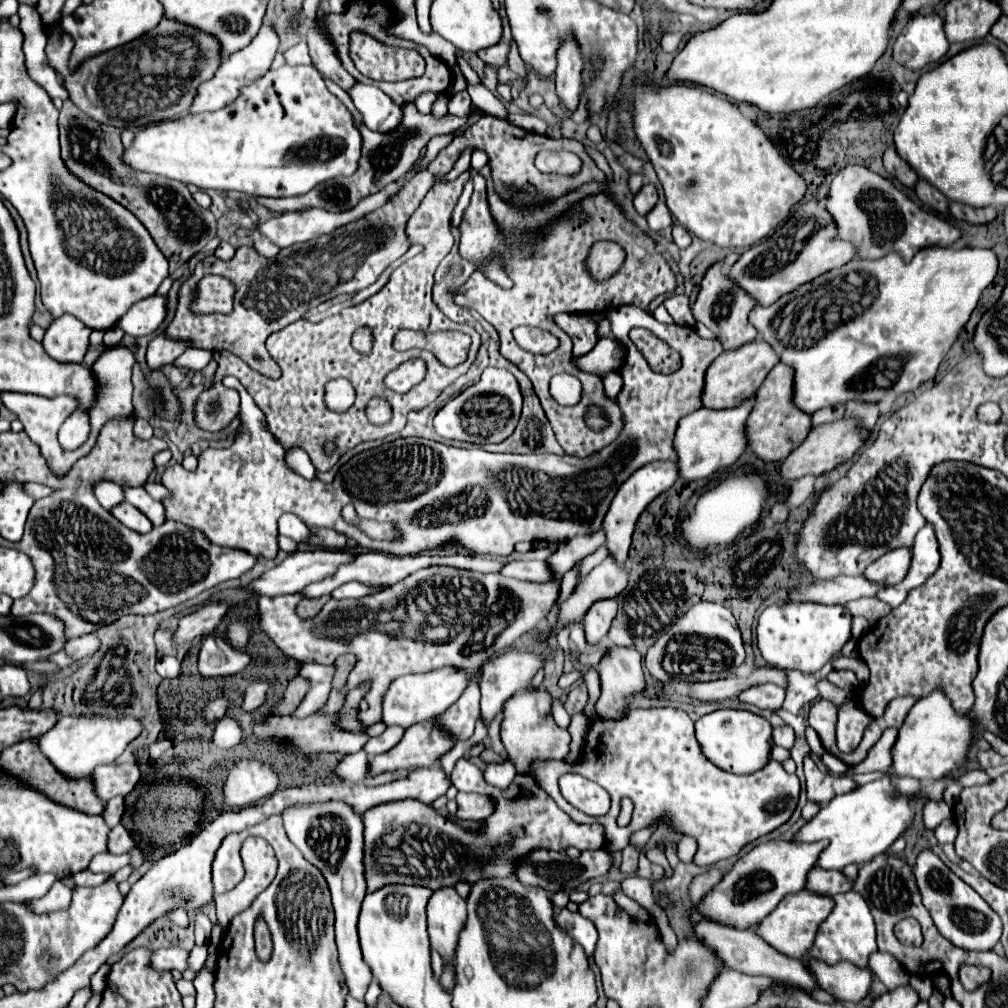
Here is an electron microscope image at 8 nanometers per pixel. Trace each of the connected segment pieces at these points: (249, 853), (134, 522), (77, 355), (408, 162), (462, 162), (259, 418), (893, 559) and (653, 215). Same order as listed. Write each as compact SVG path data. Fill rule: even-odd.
M248 838L242 846L242 860L246 868L244 880L228 894L216 896L218 922L228 926L230 920L250 906L250 902L274 880L278 860L270 844L262 838Z
M122 502L122 504L114 506L114 508L110 510L110 514L112 514L114 518L118 518L124 526L130 526L130 530L136 530L136 532L140 532L140 534L146 534L146 532L152 530L152 522L150 522L138 508L134 508L132 504Z
M60 316L44 334L44 350L56 362L82 364L86 350L90 348L90 328L86 328L74 316Z
M404 104L402 112L404 112L404 118L402 118L400 126L392 132L386 132L386 134L374 132L374 130L370 130L364 124L354 120L356 128L362 134L362 156L358 160L358 170L352 176L338 176L334 180L322 182L322 184L318 184L318 188L314 188L314 190L310 190L308 194L302 194L302 196L258 198L258 202L268 206L270 210L276 210L276 212L306 210L306 208L314 208L314 206L320 206L320 208L326 208L326 210L332 210L332 212L354 208L368 194L376 194L386 184L396 182L420 158L420 152L426 148L430 138L434 138L436 134L458 132L458 130L466 128L468 122L470 122L470 116L466 116L466 118L458 118L458 116L452 116L452 114L446 114L442 118L434 118L432 114L426 116L426 114L420 114L414 104Z
M466 148L462 154L460 154L460 158L456 160L456 164L454 164L454 168L450 170L450 174L446 174L442 180L438 180L438 182L446 182L446 180L454 180L454 178L458 178L464 170L468 170L470 168L470 156L472 156L472 152L474 152L474 148Z
M638 306L610 310L606 318L612 322L614 336L626 348L626 360L620 370L623 386L617 396L626 426L616 442L592 458L490 454L478 448L454 448L424 438L400 438L356 454L340 468L332 484L324 484L322 480L308 482L286 466L284 448L270 436L262 410L254 404L246 388L242 388L234 376L228 376L224 378L224 386L238 390L242 398L236 444L226 450L204 450L198 456L198 468L194 472L184 470L182 464L168 466L162 472L160 482L170 490L170 498L162 500L166 520L178 520L200 530L212 544L240 548L266 560L276 558L276 522L284 512L296 514L306 526L334 528L364 548L390 554L434 550L456 540L464 548L480 554L508 556L514 552L514 546L524 540L550 542L556 538L562 542L596 532L602 526L616 490L632 472L654 460L678 458L674 450L678 420L702 408L706 370L724 350L718 340L704 340L690 326L652 320L650 314ZM636 326L652 330L668 346L678 350L682 354L682 368L674 374L654 372L628 338L628 332ZM530 470L554 480L556 490L552 488L552 496L528 478ZM346 504L352 504L360 518L396 524L400 536L396 540L372 540L364 536L356 526L342 520L342 508Z
M898 548L894 552L886 552L886 556L878 558L870 568L866 568L864 576L872 582L894 586L902 582L910 570L912 548Z
M658 202L650 214L646 214L646 220L648 220L648 226L650 230L654 232L660 232L668 226L672 226L672 220L670 220L670 210L666 208L664 202Z

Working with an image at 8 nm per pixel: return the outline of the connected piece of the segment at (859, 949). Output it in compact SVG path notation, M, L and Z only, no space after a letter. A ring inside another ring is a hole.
M854 890L836 894L834 902L836 902L834 912L826 918L826 922L818 930L818 940L814 942L814 952L810 956L806 956L806 960L818 958L818 960L824 960L826 964L836 964L840 960L848 960L848 962L856 964L858 968L866 968L868 956L878 950L876 948L876 926L874 926L870 908L868 908L866 900ZM866 930L874 930L874 932L866 932Z

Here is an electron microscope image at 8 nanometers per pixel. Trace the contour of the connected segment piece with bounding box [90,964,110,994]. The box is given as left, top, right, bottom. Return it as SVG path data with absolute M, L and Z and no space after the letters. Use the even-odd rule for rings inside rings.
M102 964L100 966L100 970L92 976L92 994L98 994L98 992L102 992L104 990L104 986L106 986L106 976L110 974L110 966L108 964Z

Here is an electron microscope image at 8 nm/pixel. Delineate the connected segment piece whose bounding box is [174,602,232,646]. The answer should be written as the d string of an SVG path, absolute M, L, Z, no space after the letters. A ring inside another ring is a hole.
M210 602L210 604L200 606L196 612L186 614L180 620L180 628L174 636L174 642L180 646L184 642L194 640L196 636L212 634L218 628L218 624L222 622L222 618L230 612L230 606L232 604L228 604L228 602Z

